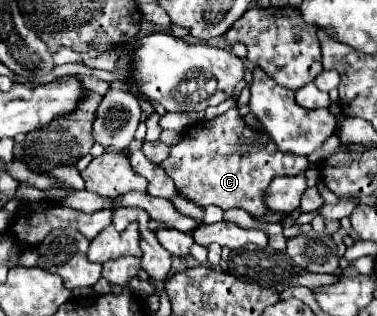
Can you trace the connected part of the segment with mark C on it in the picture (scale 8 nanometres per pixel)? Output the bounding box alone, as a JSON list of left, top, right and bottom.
[161,107,307,215]

